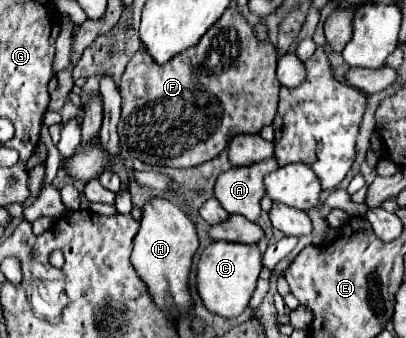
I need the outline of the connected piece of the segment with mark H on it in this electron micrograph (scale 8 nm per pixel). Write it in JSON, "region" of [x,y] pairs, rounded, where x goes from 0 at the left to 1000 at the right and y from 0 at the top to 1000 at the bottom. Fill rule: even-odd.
{"region":[[[401,583],[362,589],[362,601],[352,607],[347,672],[328,713],[323,772],[337,808],[347,814],[347,825],[357,831],[357,843],[367,849],[367,867],[392,914],[426,932],[446,932],[456,914],[466,914],[470,873],[461,837],[466,837],[470,772],[485,731],[490,713],[485,713],[480,666],[441,607]]]}

